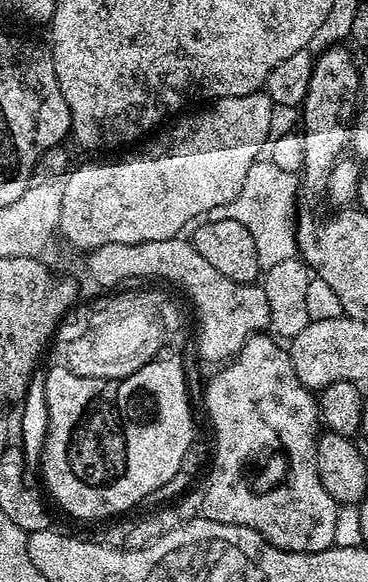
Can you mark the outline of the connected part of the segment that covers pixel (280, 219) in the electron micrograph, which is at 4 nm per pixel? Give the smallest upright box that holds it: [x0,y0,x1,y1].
[208,158,300,269]

